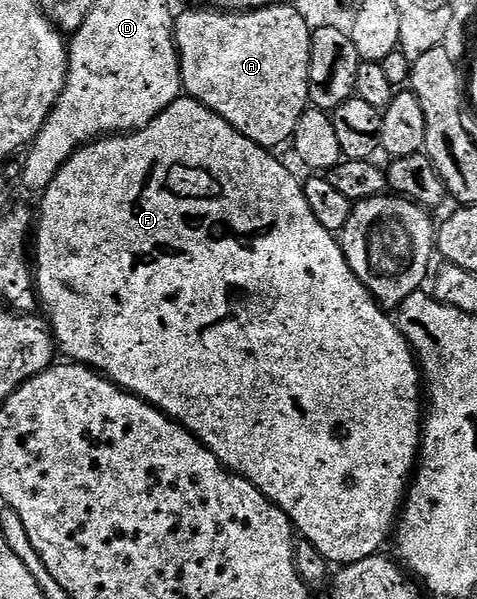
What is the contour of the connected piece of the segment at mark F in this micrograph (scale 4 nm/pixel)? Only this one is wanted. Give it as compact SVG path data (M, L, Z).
M180 97L180 98L178 98L178 99L176 99L176 100L175 100L175 102L173 102L173 103L171 103L171 104L170 104L170 105L168 105L168 107L167 107L167 108L166 108L166 109L164 109L164 111L162 111L162 113L160 113L160 115L158 115L158 117L157 117L157 118L155 118L155 119L154 119L154 120L153 120L153 122L151 122L151 124L150 124L150 125L149 125L149 126L148 126L148 127L143 127L143 128L142 128L142 129L140 129L140 130L139 130L139 131L132 131L132 132L130 132L130 133L124 133L124 134L121 134L121 135L112 135L112 136L110 136L110 137L104 137L104 138L101 138L101 139L97 139L97 140L95 140L95 142L94 142L94 143L87 143L87 144L86 144L86 146L84 146L84 147L81 147L81 148L79 148L79 150L78 150L78 151L74 151L74 153L72 153L72 154L71 154L71 156L70 156L70 157L69 157L69 161L67 161L67 162L66 162L66 163L65 163L65 165L64 165L64 166L63 166L63 168L62 168L62 169L60 169L60 170L59 170L59 171L58 171L58 172L57 172L57 173L56 173L56 175L55 175L55 176L54 176L54 177L53 177L53 181L52 181L52 182L51 182L51 183L50 183L50 184L49 184L49 186L47 186L47 190L46 190L46 191L44 191L44 192L42 192L42 195L41 195L41 198L40 198L40 199L43 199L43 200L41 200L41 201L40 201L40 203L39 203L39 209L38 209L38 208L37 208L37 222L36 222L36 223L35 223L35 224L34 224L34 227L33 227L33 274L34 274L34 289L35 289L35 291L36 291L36 292L37 292L37 296L38 296L38 306L39 306L39 307L40 307L40 308L41 308L41 311L44 311L44 313L43 313L43 312L42 312L42 314L43 314L43 315L44 315L44 316L46 316L46 318L47 318L47 319L48 319L48 320L49 320L49 326L50 326L50 328L51 328L51 333L52 333L52 336L53 336L53 338L54 338L54 340L55 340L55 342L56 342L56 344L57 344L57 347L58 347L58 350L59 350L59 351L60 351L60 352L62 352L62 354L63 354L63 351L64 351L64 353L65 353L65 354L67 354L67 355L64 355L64 356L66 356L66 358L67 358L67 359L68 359L68 360L70 360L70 362L72 362L72 363L77 363L77 364L80 364L80 365L82 365L82 366L84 366L84 367L87 367L87 368L90 368L90 369L91 369L91 370L92 370L92 371L95 371L95 372L98 372L98 373L99 373L99 374L100 374L100 375L102 375L102 376L104 376L104 377L106 377L106 378L108 378L108 379L110 379L110 380L111 380L111 382L112 382L112 383L114 383L114 384L115 384L115 386L116 386L116 387L121 387L121 388L123 388L123 390L124 390L124 391L130 391L130 392L131 392L131 394L133 394L133 395L138 395L138 396L139 396L139 398L140 398L140 399L144 399L144 400L145 400L145 401L146 401L146 403L152 403L152 405L153 405L153 406L154 406L154 407L158 407L158 408L159 408L159 410L160 410L160 411L162 411L162 412L163 412L163 414L165 414L165 415L168 415L168 417L170 417L170 418L171 418L171 419L174 419L174 420L175 420L175 422L177 422L177 423L181 423L181 424L183 424L183 426L184 426L184 427L186 427L186 428L187 428L187 430L188 430L188 431L190 431L190 432L191 432L191 434L192 434L192 435L195 435L195 436L197 436L197 438L199 438L199 439L200 439L200 441L202 441L202 443L203 443L203 444L205 444L205 445L206 445L206 447L207 447L207 448L209 448L209 450L211 450L211 451L212 451L212 453L214 453L214 454L215 454L215 455L216 455L216 456L217 456L217 458L218 458L218 459L219 459L219 460L220 460L220 461L221 461L221 462L223 462L223 465L224 465L224 467L226 467L226 468L227 468L227 470L228 470L228 471L234 471L234 472L235 472L235 474L236 474L236 475L241 475L241 476L243 476L243 478L244 478L244 479L247 479L247 480L249 480L249 482L250 482L250 483L252 483L252 484L253 484L253 485L254 485L254 486L255 486L255 487L256 487L256 489L258 489L258 491L260 491L260 492L261 492L261 493L262 493L262 495L264 495L264 497L265 497L265 498L266 498L266 499L267 499L267 500L268 500L268 501L270 501L270 502L271 502L271 503L275 503L275 504L277 504L277 505L278 505L278 507L279 507L279 508L280 508L280 509L281 509L281 510L282 510L282 511L284 511L284 512L285 512L285 514L287 514L287 516L288 516L288 517L289 517L289 521L290 521L290 522L291 522L291 526L292 526L292 527L294 527L294 528L295 528L295 530L296 530L296 532L298 532L298 534L299 534L299 535L300 535L300 536L302 536L302 538L303 538L303 539L304 539L304 540L306 540L306 542L309 542L309 543L311 543L311 544L313 544L313 546L315 546L315 551L316 551L316 553L317 553L317 554L319 554L319 555L320 555L320 556L321 556L321 557L322 557L322 558L323 558L323 559L326 559L326 560L327 560L327 562L328 562L328 564L331 564L331 565L346 565L346 564L348 564L348 563L356 563L356 562L357 562L357 561L365 561L365 560L366 560L366 559L368 559L368 558L369 558L369 556L370 556L370 555L377 555L377 554L380 554L380 552L382 552L382 551L383 551L383 550L384 550L384 548L383 548L383 542L385 542L385 541L386 541L386 539L387 539L387 542L388 542L388 540L390 540L390 539L391 539L391 538L392 538L392 535L393 535L393 532L394 532L394 530L395 530L395 524L396 524L396 522L397 522L397 516L398 516L398 515L399 515L399 514L400 514L400 511L401 511L401 508L402 508L402 506L403 506L403 501L404 501L404 499L406 499L406 497L407 497L407 489L408 489L408 486L409 486L409 484L410 484L410 482L411 482L411 480L412 480L412 478L413 478L413 476L414 476L414 473L415 473L415 468L416 468L416 466L417 466L417 460L418 460L418 457L419 457L419 440L420 440L420 438L421 438L421 436L422 436L422 433L423 433L423 420L424 420L424 418L425 418L425 403L424 403L424 400L423 400L423 399L422 399L422 398L421 398L421 372L420 372L420 369L419 369L419 364L418 364L418 362L417 362L417 360L416 360L416 358L415 358L415 354L414 354L414 352L413 352L413 351L412 351L412 350L411 350L411 346L409 346L409 345L408 345L408 344L407 344L407 338L405 338L405 337L404 337L404 336L403 336L403 335L402 335L402 333L401 333L401 332L399 332L399 325L398 325L398 322L396 322L396 320L395 320L395 319L394 319L394 318L392 318L392 316L391 316L391 319L390 319L390 317L389 317L389 316L387 316L387 315L390 315L390 314L388 314L388 312L387 312L387 311L386 311L386 310L384 310L384 308L382 308L382 307L380 307L380 306L379 306L379 304L378 304L378 303L376 303L376 301L375 301L375 298L373 298L373 297L372 297L372 296L371 296L371 294L370 294L370 293L369 293L369 289L365 289L365 285L361 285L361 281L360 281L360 280L359 280L359 278L358 278L358 277L357 277L357 273L353 273L353 269L349 269L349 261L348 261L348 260L347 260L347 258L346 258L346 257L344 257L344 255L343 255L343 249L342 249L342 246L341 246L341 243L340 243L340 240L339 240L339 239L338 239L338 238L336 238L336 236L335 236L335 235L334 235L334 234L332 234L332 232L330 232L330 231L327 231L327 230L326 230L326 229L325 229L325 225L321 225L321 221L317 221L317 217L313 217L313 209L309 209L309 201L305 201L305 193L304 193L304 192L303 192L303 183L302 183L302 182L301 182L301 179L298 179L298 177L297 177L297 176L295 176L295 175L294 175L294 173L293 173L293 172L291 172L291 171L290 171L290 169L289 169L289 168L287 168L287 167L286 167L286 165L285 165L285 164L283 164L283 163L282 163L282 161L281 161L281 160L279 160L279 159L274 159L274 157L273 157L273 156L271 156L271 155L274 155L274 154L272 154L272 152L271 152L271 151L270 151L270 150L268 150L268 148L265 148L265 147L262 147L262 146L261 146L261 145L257 145L257 144L256 144L256 143L254 143L254 142L253 142L253 141L249 141L249 137L245 137L245 136L244 136L244 135L242 135L242 134L241 134L241 133L237 133L237 129L233 129L233 125L229 125L229 124L228 124L228 123L226 123L226 121L224 121L224 120L223 120L223 118L221 118L221 116L220 116L220 115L218 115L218 114L217 114L217 113L213 113L213 112L212 112L212 111L210 111L210 110L209 110L209 109L208 109L208 108L207 108L207 107L206 107L206 106L205 106L205 105L201 105L201 104L200 104L200 103L199 103L199 102L197 102L197 101L196 101L196 100L195 100L195 99L193 99L193 98L190 98L190 97Z

